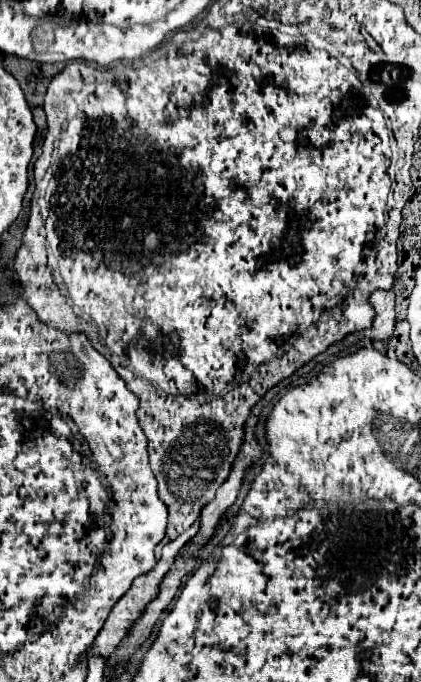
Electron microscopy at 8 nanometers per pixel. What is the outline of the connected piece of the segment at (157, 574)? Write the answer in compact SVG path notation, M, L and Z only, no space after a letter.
M195 522L195 524L193 524L189 530L185 530L177 540L171 540L169 544L165 544L165 548L163 548L163 556L161 556L161 560L155 564L155 568L153 568L151 572L147 572L147 574L143 574L143 576L139 576L139 578L133 580L133 586L129 588L129 592L127 592L127 594L115 604L115 608L111 610L111 614L109 614L105 626L101 628L101 632L99 632L97 640L95 640L95 646L91 648L89 656L93 656L93 654L97 654L97 656L111 656L111 654L113 654L113 650L117 648L117 644L121 642L121 638L129 632L129 628L133 626L133 622L141 616L141 612L145 610L145 606L157 596L157 592L159 592L159 582L163 580L163 576L165 576L167 570L171 568L171 564L173 564L173 560L175 560L179 548L181 548L187 540L191 540L191 538L197 534L197 528L199 528L199 524Z

